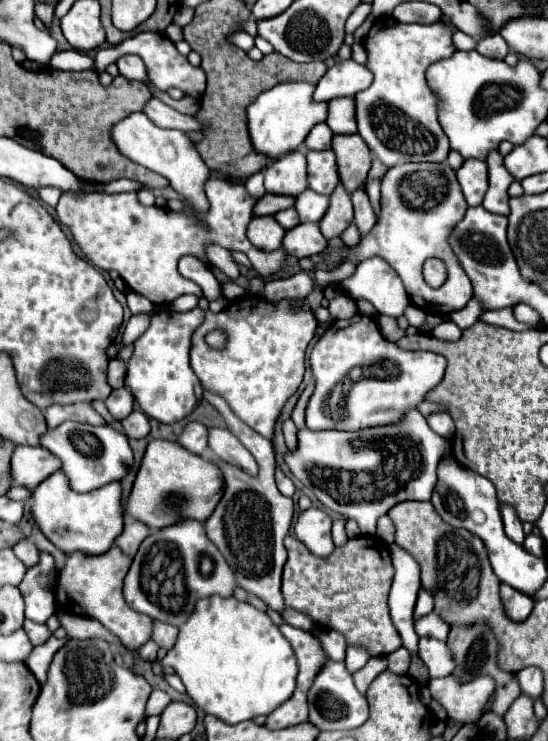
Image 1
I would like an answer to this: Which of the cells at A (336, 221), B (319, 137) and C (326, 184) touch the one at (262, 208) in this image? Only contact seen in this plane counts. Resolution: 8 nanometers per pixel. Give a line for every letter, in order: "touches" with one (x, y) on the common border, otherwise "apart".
A: apart
B: apart
C: apart

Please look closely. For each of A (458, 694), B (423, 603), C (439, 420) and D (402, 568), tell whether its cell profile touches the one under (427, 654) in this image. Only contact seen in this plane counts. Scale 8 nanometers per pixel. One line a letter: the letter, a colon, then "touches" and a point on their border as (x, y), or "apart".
A: touches (440, 677)
B: apart
C: apart
D: touches (417, 645)

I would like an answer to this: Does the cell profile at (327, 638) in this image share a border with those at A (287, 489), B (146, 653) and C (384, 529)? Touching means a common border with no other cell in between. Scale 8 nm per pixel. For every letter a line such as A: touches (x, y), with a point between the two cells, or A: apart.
A: apart
B: apart
C: apart

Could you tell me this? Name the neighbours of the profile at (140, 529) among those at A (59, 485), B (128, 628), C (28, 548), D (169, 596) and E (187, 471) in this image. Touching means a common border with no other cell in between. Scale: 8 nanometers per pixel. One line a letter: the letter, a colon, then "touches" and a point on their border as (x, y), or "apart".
A: touches (120, 532)
B: touches (122, 550)
C: apart
D: touches (140, 544)
E: touches (139, 521)

